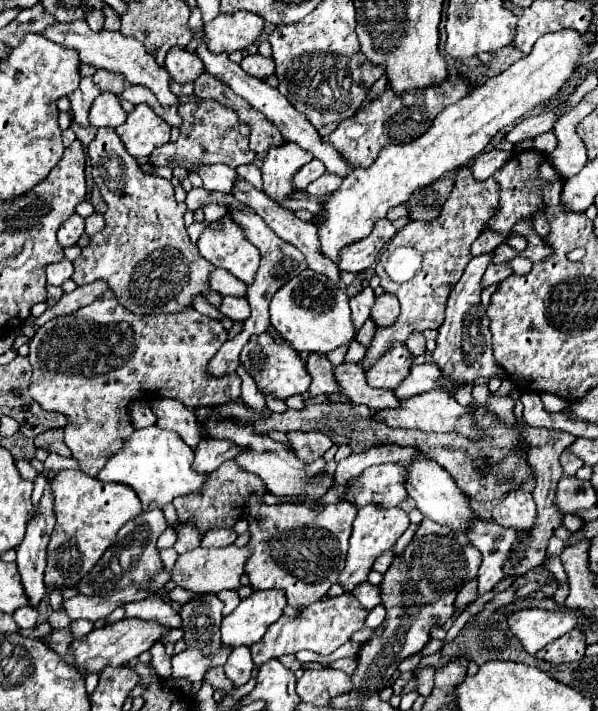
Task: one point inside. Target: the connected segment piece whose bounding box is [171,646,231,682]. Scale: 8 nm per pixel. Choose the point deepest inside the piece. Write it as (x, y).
(190, 664)

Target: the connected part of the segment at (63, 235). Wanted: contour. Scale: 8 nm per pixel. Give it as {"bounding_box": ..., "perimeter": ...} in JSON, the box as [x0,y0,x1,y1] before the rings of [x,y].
{"bounding_box":[57,214,85,246],"perimeter":[[[73,214],[57,232],[57,240],[61,246],[75,246],[79,236],[85,232],[85,220],[79,214]]]}

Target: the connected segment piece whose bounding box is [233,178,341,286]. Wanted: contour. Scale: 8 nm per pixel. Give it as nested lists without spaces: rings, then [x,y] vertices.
[[[237,178],[237,188],[233,188],[233,196],[235,196],[239,202],[243,202],[245,206],[253,208],[253,210],[265,220],[265,224],[269,224],[269,228],[271,228],[281,240],[285,240],[285,242],[297,246],[297,248],[303,252],[305,260],[307,260],[307,268],[311,268],[311,270],[321,270],[325,276],[329,276],[329,280],[333,280],[333,284],[341,286],[339,266],[333,264],[333,260],[327,260],[327,256],[321,256],[321,250],[317,248],[317,226],[315,226],[315,224],[311,224],[311,222],[305,224],[305,222],[297,220],[297,216],[293,216],[291,210],[281,208],[277,202],[273,202],[269,196],[265,196],[265,192],[253,188],[253,186],[251,186],[247,180],[243,180],[243,178]]]

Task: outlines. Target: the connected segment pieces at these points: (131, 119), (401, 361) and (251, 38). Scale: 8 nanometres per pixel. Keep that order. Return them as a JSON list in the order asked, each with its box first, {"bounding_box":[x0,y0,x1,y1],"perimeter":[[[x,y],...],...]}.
[{"bounding_box":[117,104,171,158],"perimeter":[[[147,104],[135,106],[135,110],[127,114],[127,120],[117,128],[127,152],[135,158],[151,156],[155,148],[169,142],[169,132],[171,126],[165,124],[165,120],[161,120]]]},{"bounding_box":[367,344,413,390],"perimeter":[[[393,344],[385,356],[367,370],[367,380],[371,388],[387,388],[395,390],[401,380],[409,374],[409,368],[413,364],[411,352],[403,344]]]},{"bounding_box":[205,12,265,54],"perimeter":[[[253,12],[219,14],[213,22],[205,24],[205,40],[211,52],[231,54],[253,44],[263,28],[265,20]]]}]

